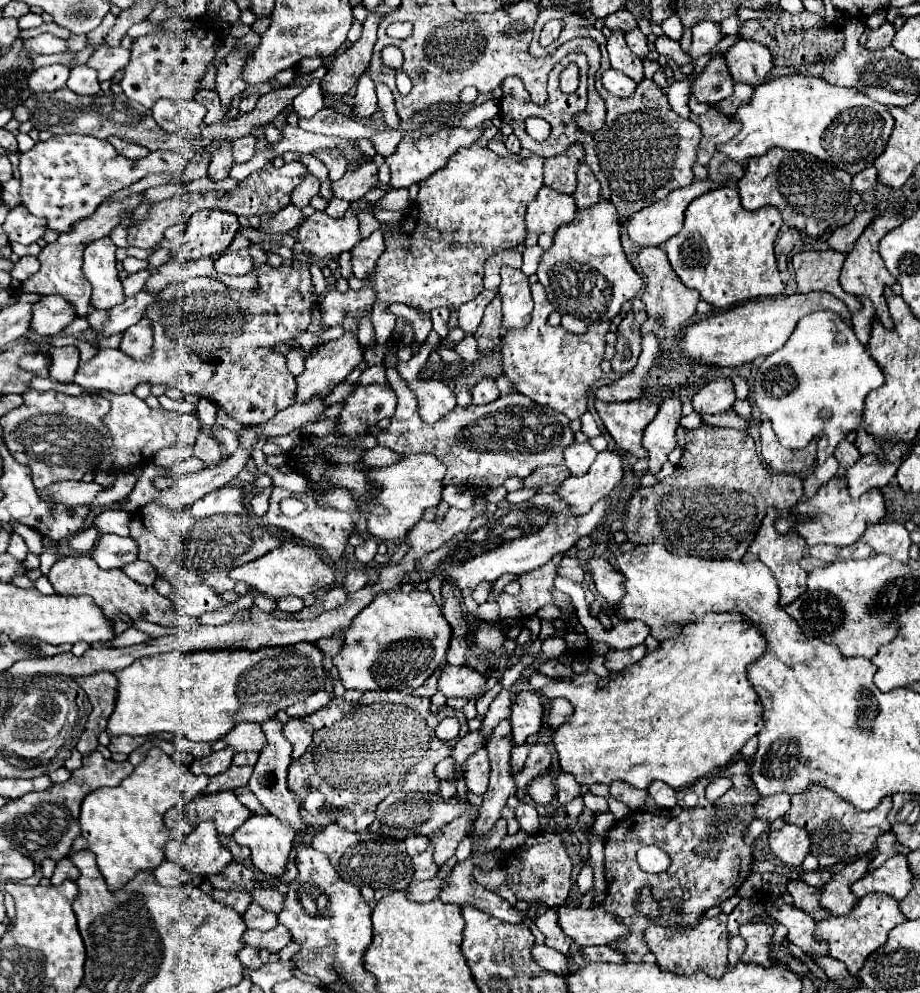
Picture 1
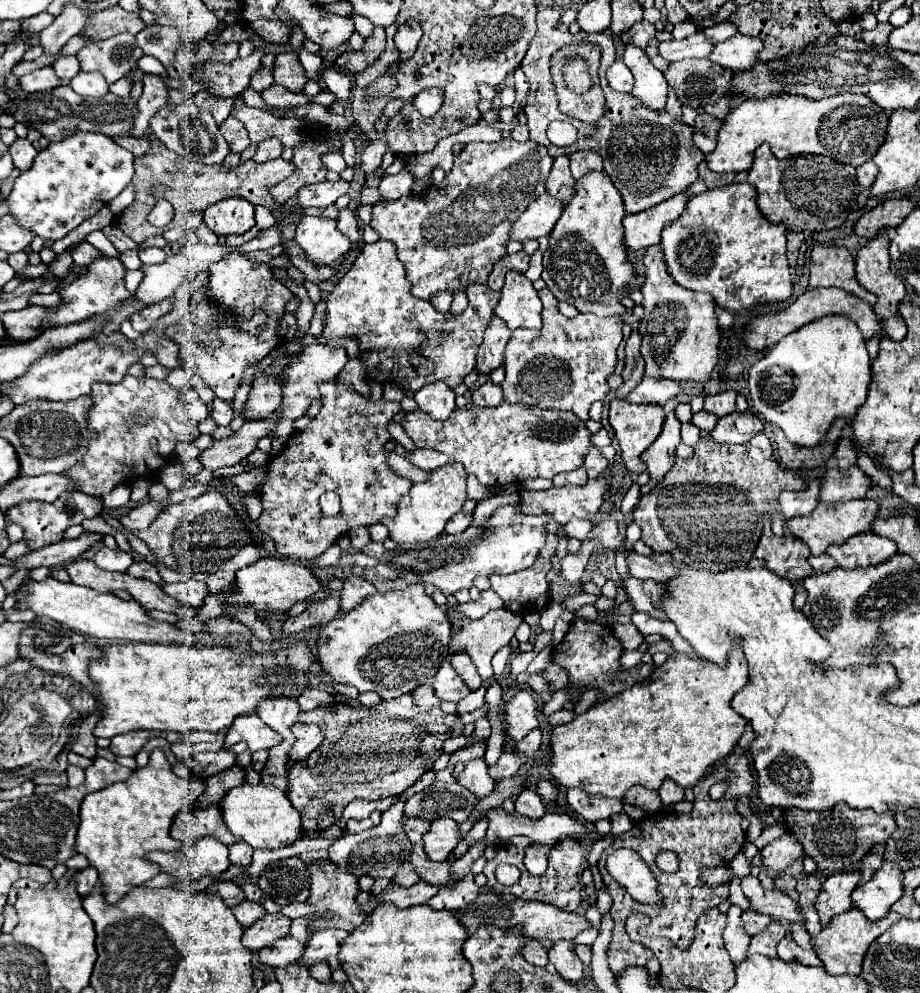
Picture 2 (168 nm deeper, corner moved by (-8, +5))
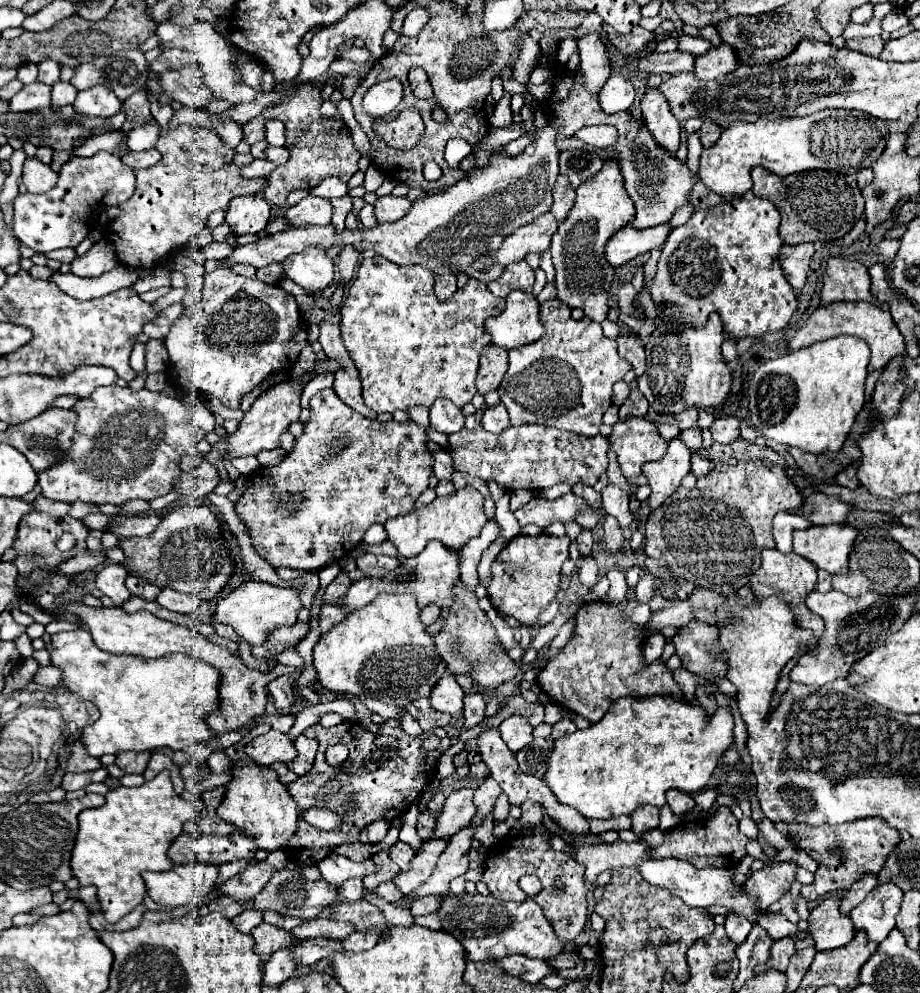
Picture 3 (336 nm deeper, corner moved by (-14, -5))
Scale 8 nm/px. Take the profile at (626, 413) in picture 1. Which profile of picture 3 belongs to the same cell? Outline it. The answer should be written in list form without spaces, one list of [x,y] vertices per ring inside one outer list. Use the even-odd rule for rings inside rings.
[[[631,418],[617,422],[609,436],[609,444],[617,454],[623,476],[633,486],[647,484],[641,466],[649,460],[659,460],[667,452],[667,442],[657,426],[645,418]]]

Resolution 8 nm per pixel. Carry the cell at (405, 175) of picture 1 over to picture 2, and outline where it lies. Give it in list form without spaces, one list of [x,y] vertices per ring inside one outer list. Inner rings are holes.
[[[403,168],[403,172],[397,176],[383,176],[383,180],[379,184],[381,200],[397,200],[401,196],[411,194],[413,182],[415,182],[415,178],[409,174],[407,168]]]

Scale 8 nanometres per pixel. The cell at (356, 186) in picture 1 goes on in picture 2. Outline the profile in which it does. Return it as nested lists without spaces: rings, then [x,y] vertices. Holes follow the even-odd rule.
[[[337,180],[337,182],[317,182],[311,186],[305,186],[297,192],[297,202],[303,208],[327,208],[331,204],[335,204],[335,200],[343,194],[347,194],[351,188],[349,182],[345,180]]]

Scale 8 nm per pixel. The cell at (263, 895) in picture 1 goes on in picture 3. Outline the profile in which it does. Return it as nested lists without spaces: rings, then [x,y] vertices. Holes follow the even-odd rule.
[[[313,918],[305,920],[299,926],[291,930],[291,934],[299,940],[309,938],[309,936],[321,936],[321,938],[333,938],[333,940],[343,940],[349,934],[355,932],[355,926],[351,922],[341,922],[341,920],[331,920],[331,918]]]

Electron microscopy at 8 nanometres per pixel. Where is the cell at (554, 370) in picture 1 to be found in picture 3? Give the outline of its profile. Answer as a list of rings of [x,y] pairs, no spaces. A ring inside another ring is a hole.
[[[557,298],[541,304],[541,322],[547,330],[543,338],[509,352],[509,370],[499,394],[511,424],[533,422],[595,436],[599,434],[603,412],[611,406],[611,386],[623,380],[631,364],[619,356],[617,342],[607,338],[597,322],[589,318],[575,322],[571,308]]]

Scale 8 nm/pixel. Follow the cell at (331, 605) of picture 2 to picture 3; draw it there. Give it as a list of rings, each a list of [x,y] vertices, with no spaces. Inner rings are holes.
[[[295,624],[295,626],[281,626],[277,628],[263,644],[253,648],[255,658],[273,658],[285,648],[297,646],[299,640],[303,640],[309,634],[309,628],[305,624]]]

